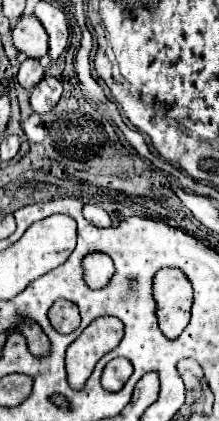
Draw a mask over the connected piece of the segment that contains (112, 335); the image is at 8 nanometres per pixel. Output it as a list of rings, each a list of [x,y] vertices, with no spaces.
[[[116,317],[96,318],[66,352],[66,372],[72,390],[82,390],[96,362],[115,348],[124,334],[123,323]]]

